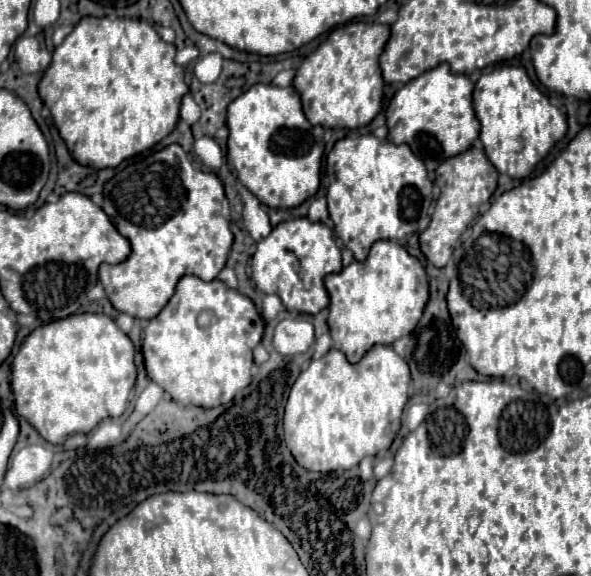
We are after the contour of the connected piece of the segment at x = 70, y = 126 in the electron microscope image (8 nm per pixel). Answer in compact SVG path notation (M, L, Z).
M83 17L73 33L55 47L53 61L39 83L39 95L43 103L49 103L53 121L77 163L93 169L117 167L121 161L151 149L175 129L181 99L189 87L183 81L183 67L175 65L173 57L175 45L165 43L155 26L128 17Z

